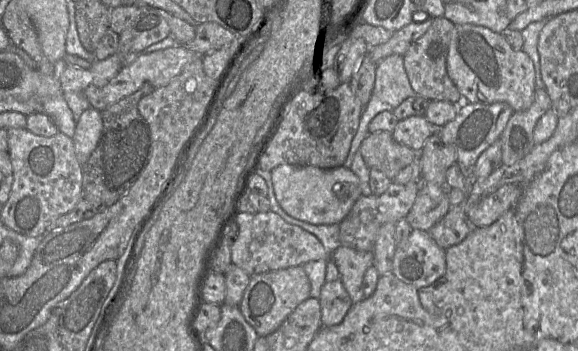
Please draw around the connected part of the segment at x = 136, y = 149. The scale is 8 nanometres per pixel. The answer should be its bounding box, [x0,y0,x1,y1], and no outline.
[46,85,154,233]

